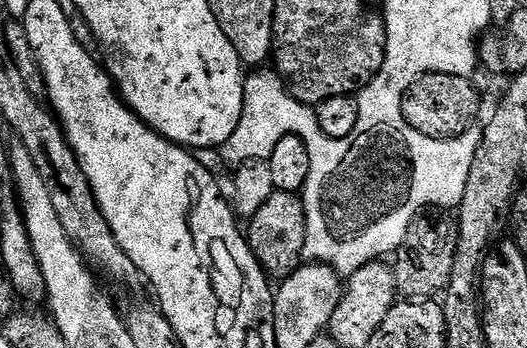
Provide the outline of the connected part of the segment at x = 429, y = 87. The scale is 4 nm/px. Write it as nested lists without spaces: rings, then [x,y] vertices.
[[[422,74],[407,90],[403,98],[403,115],[405,120],[417,132],[430,138],[456,138],[472,129],[475,117],[479,114],[479,94],[471,87],[472,79],[462,74]]]

